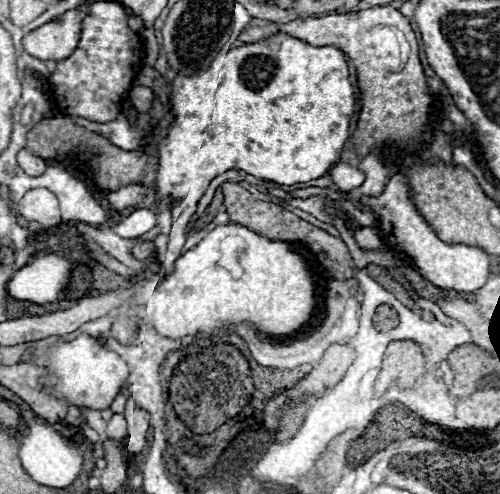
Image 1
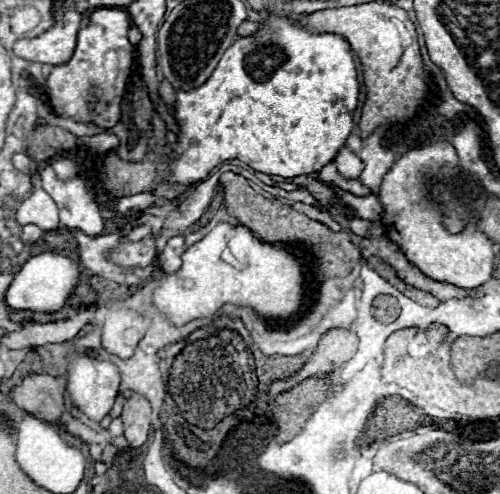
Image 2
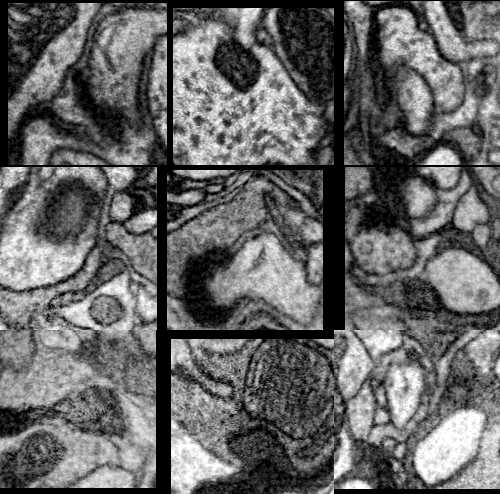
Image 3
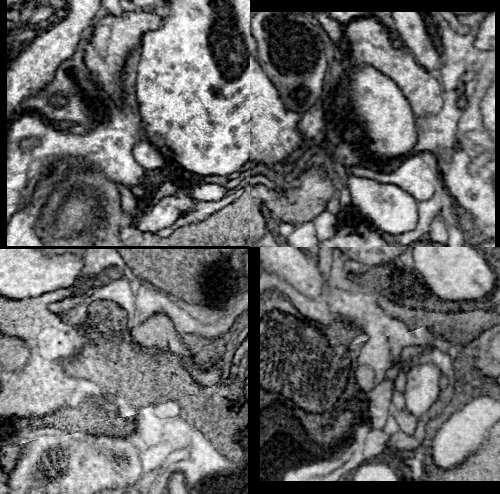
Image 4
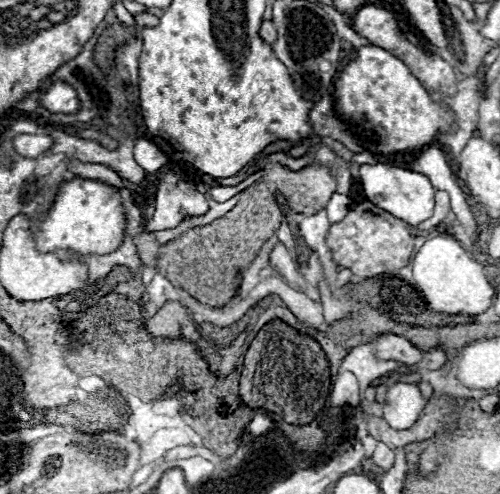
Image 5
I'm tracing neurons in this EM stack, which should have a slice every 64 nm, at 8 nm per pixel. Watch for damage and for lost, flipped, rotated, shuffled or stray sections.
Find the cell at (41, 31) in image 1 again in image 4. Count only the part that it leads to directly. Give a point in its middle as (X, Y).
(409, 23)

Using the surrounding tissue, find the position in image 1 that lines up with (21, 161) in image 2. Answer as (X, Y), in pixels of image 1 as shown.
(23, 154)

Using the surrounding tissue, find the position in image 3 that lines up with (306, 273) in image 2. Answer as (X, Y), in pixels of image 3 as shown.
(182, 278)

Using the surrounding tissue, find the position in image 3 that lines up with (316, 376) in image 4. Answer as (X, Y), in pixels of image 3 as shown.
(300, 400)

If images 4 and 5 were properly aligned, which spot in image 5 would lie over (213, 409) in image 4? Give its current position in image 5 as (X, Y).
(207, 409)

